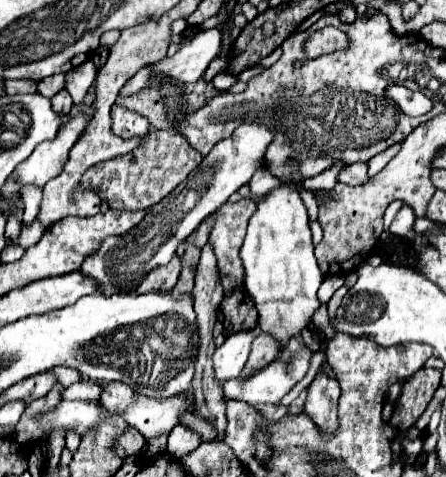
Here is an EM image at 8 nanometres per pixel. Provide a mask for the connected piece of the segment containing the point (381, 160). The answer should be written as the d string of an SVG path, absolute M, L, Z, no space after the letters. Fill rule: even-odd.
M394 143L394 145L370 159L370 161L367 163L368 175L373 177L379 173L387 165L387 163L400 151L400 149L401 143Z

